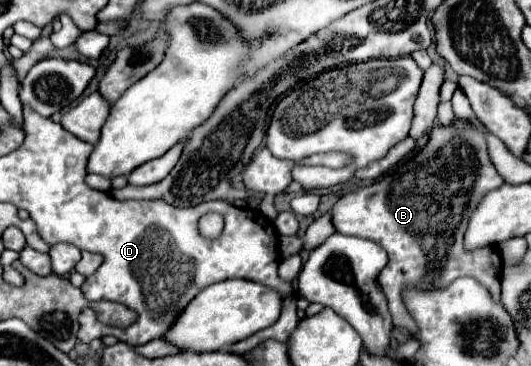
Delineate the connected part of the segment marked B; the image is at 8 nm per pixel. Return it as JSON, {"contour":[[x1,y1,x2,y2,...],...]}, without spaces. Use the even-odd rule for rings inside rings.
{"contour":[[459,119,451,127,433,129,429,133,429,143,425,149,415,153,411,159,403,161,403,165,397,165,391,173,383,175,373,185,367,185,353,193,343,195,331,209,333,227,337,233,369,239,373,243,379,243,387,251,389,263,379,273,379,285,387,297,395,327,405,327,411,333,417,331,415,321,407,315,407,309,401,299,401,287,405,283,415,285,417,289,441,289,441,287,447,287,453,279,467,275,467,277,475,277,481,285,485,285,491,291,493,299,499,299,499,273,501,273,499,251,495,247,483,247,475,251,463,249,463,233,467,229,471,211,487,191,497,189,503,183,493,163,489,161,485,133,487,129,483,125,481,129,475,129,469,123],[443,147,453,147,451,149,453,153,443,155]]}

